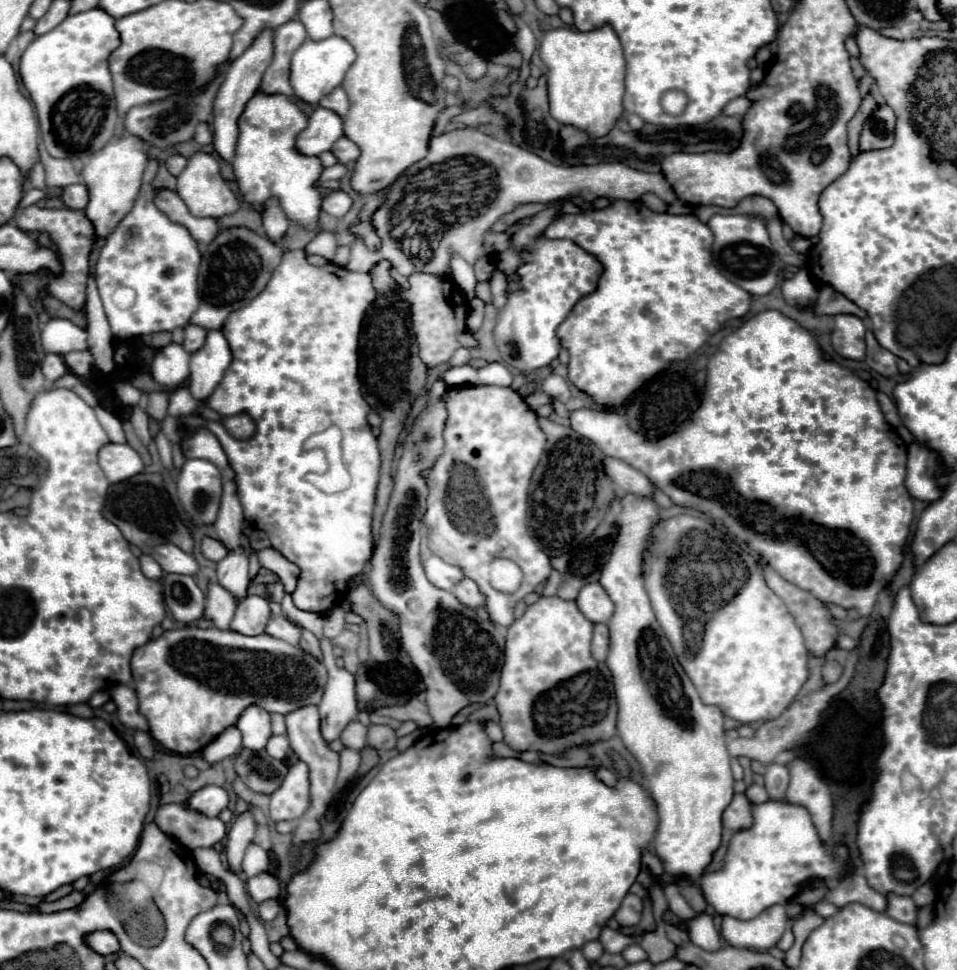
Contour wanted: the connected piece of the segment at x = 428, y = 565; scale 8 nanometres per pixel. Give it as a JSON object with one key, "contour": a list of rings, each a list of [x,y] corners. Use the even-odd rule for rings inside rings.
{"contour":[[[432,556],[424,562],[424,572],[426,572],[426,578],[436,586],[436,588],[442,588],[442,590],[452,590],[456,586],[456,582],[464,576],[462,570],[458,566],[452,566],[452,564],[446,564],[444,560]]]}

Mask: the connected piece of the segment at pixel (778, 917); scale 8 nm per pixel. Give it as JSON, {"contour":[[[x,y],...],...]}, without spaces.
{"contour":[[[774,904],[754,920],[736,920],[730,916],[722,918],[722,936],[730,946],[736,948],[772,948],[784,934],[788,924],[786,906]]]}

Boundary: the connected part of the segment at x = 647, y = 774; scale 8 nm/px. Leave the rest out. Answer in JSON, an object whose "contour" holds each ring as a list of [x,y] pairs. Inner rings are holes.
{"contour":[[[622,496],[620,506],[622,510],[618,518],[614,518],[614,524],[618,524],[618,544],[614,544],[614,552],[610,552],[610,560],[606,562],[606,568],[602,568],[602,576],[598,580],[598,584],[606,588],[610,600],[614,600],[614,616],[608,622],[610,652],[606,666],[614,676],[614,694],[618,702],[616,728],[628,752],[640,764],[642,776],[646,778],[646,790],[656,804],[658,828],[654,834],[654,850],[662,860],[664,870],[674,876],[700,878],[702,870],[712,860],[712,852],[720,844],[722,812],[734,796],[730,786],[734,778],[730,770],[730,754],[726,750],[724,714],[718,706],[710,706],[700,700],[694,684],[678,664],[672,644],[666,640],[642,584],[642,552],[650,540],[650,528],[654,528],[660,520],[658,504],[654,500],[638,500],[638,496]]]}

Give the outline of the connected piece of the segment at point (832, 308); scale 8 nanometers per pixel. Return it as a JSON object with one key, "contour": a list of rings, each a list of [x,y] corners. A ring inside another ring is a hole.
{"contour":[[[830,286],[820,288],[820,294],[812,306],[812,312],[816,316],[836,316],[842,312],[850,312],[852,316],[858,316],[862,322],[868,322],[868,316],[864,310],[860,310],[854,302],[850,302],[842,294],[834,292]]]}

